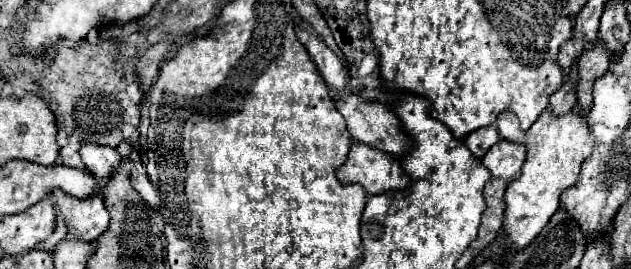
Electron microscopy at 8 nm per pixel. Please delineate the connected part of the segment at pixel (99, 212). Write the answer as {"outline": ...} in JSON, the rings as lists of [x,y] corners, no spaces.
{"outline":[[[54,190],[52,198],[58,212],[64,216],[68,232],[74,238],[84,242],[96,242],[98,236],[106,232],[110,214],[100,196],[78,200],[64,194],[62,190]]]}

